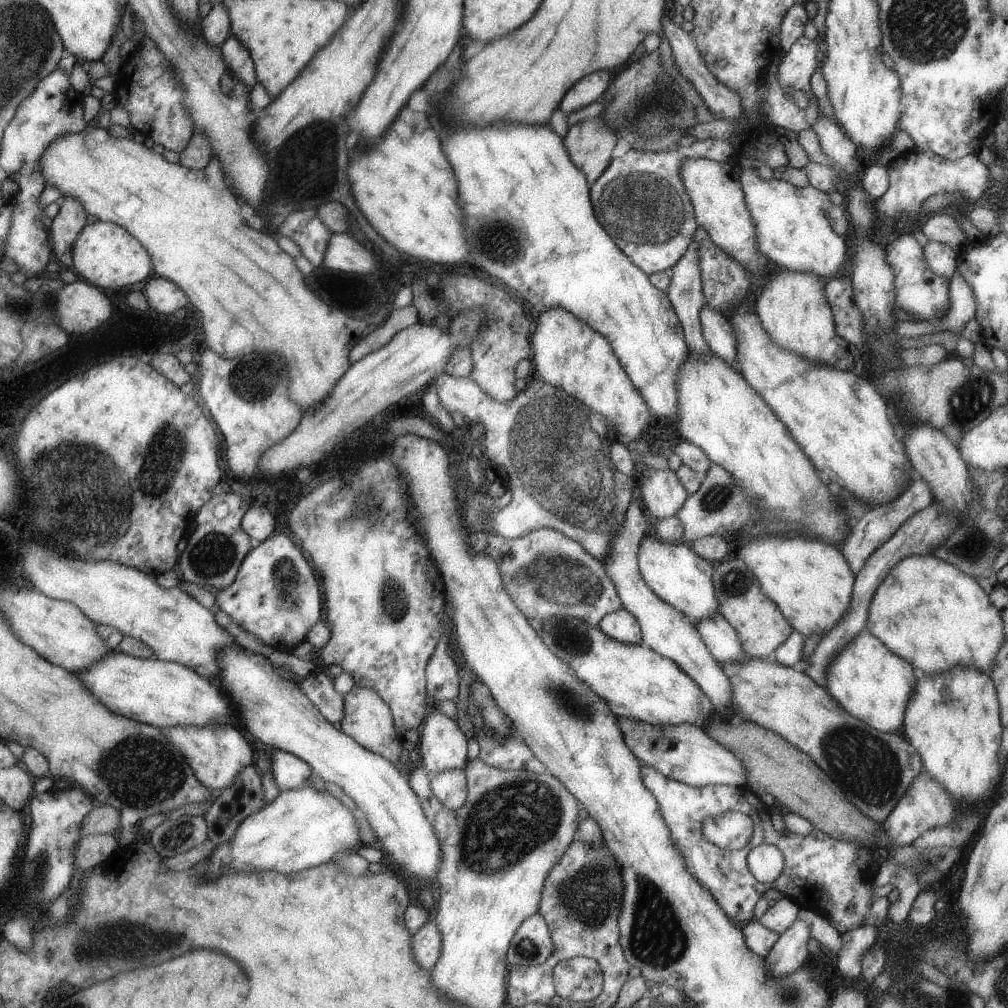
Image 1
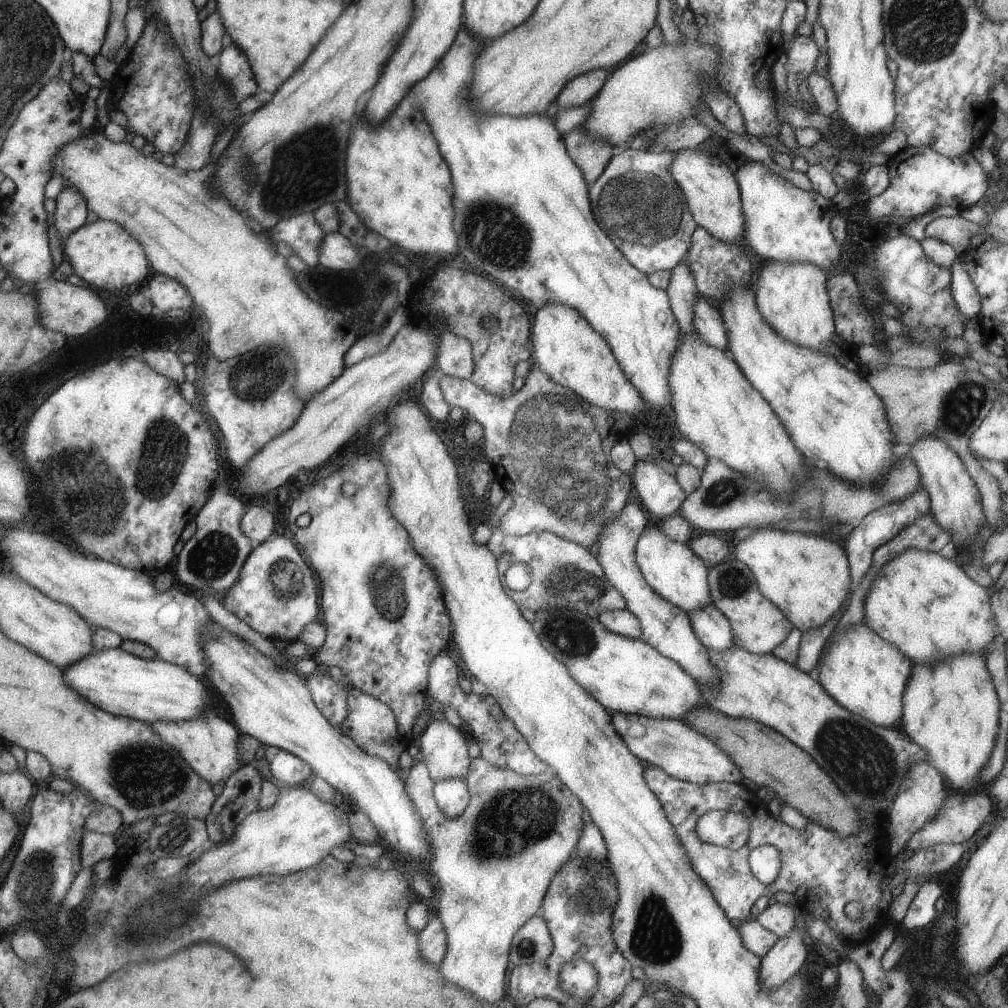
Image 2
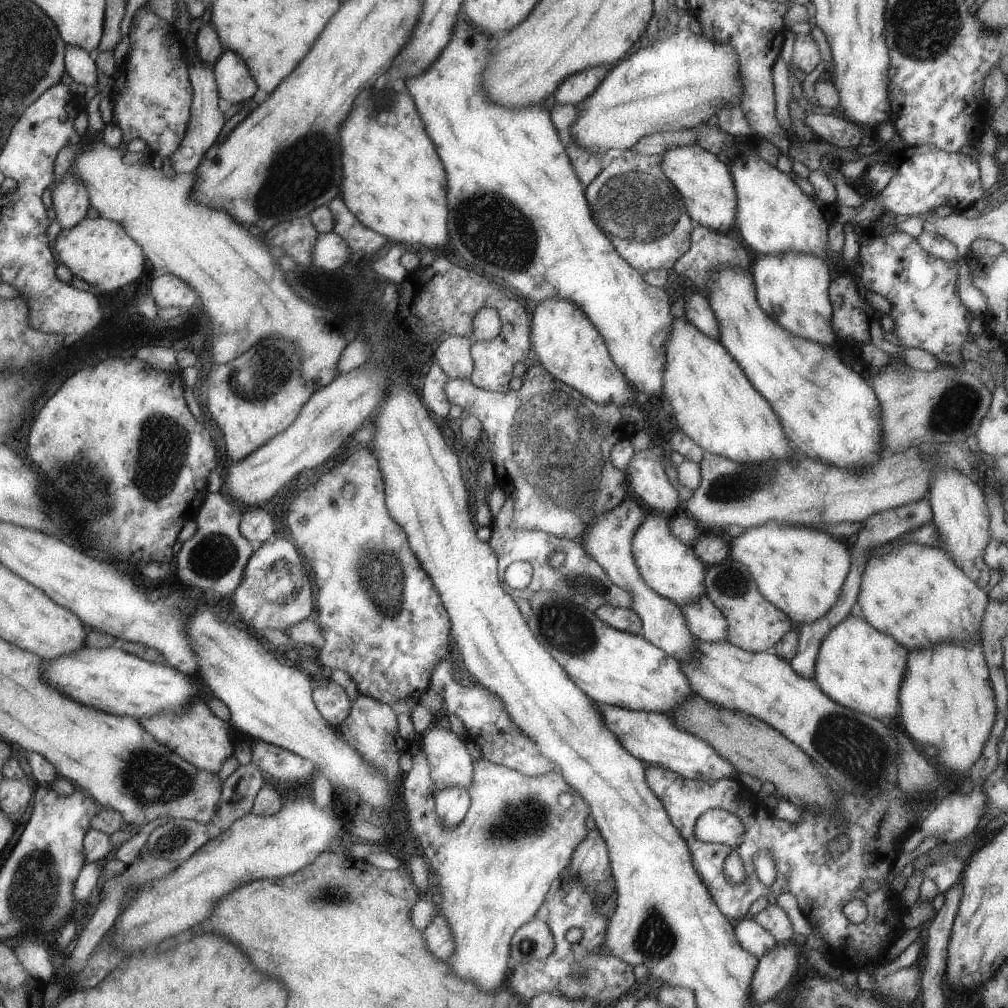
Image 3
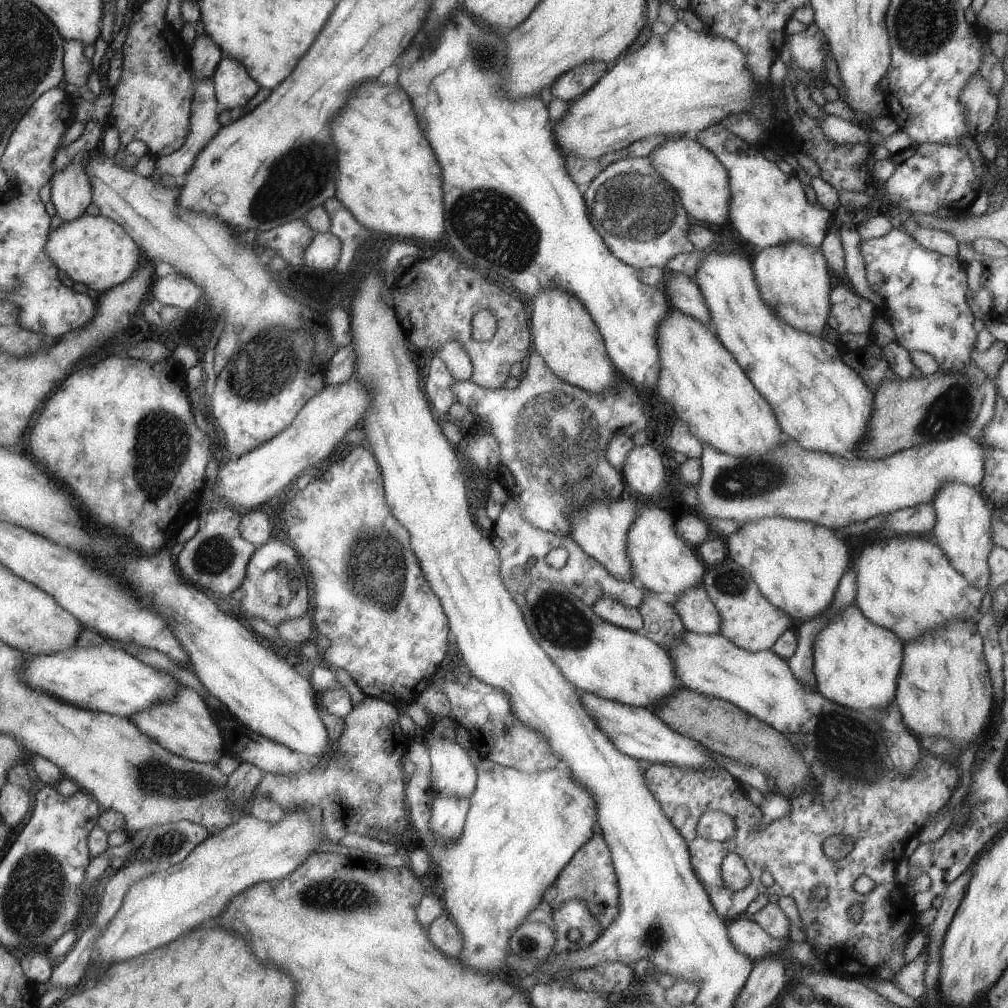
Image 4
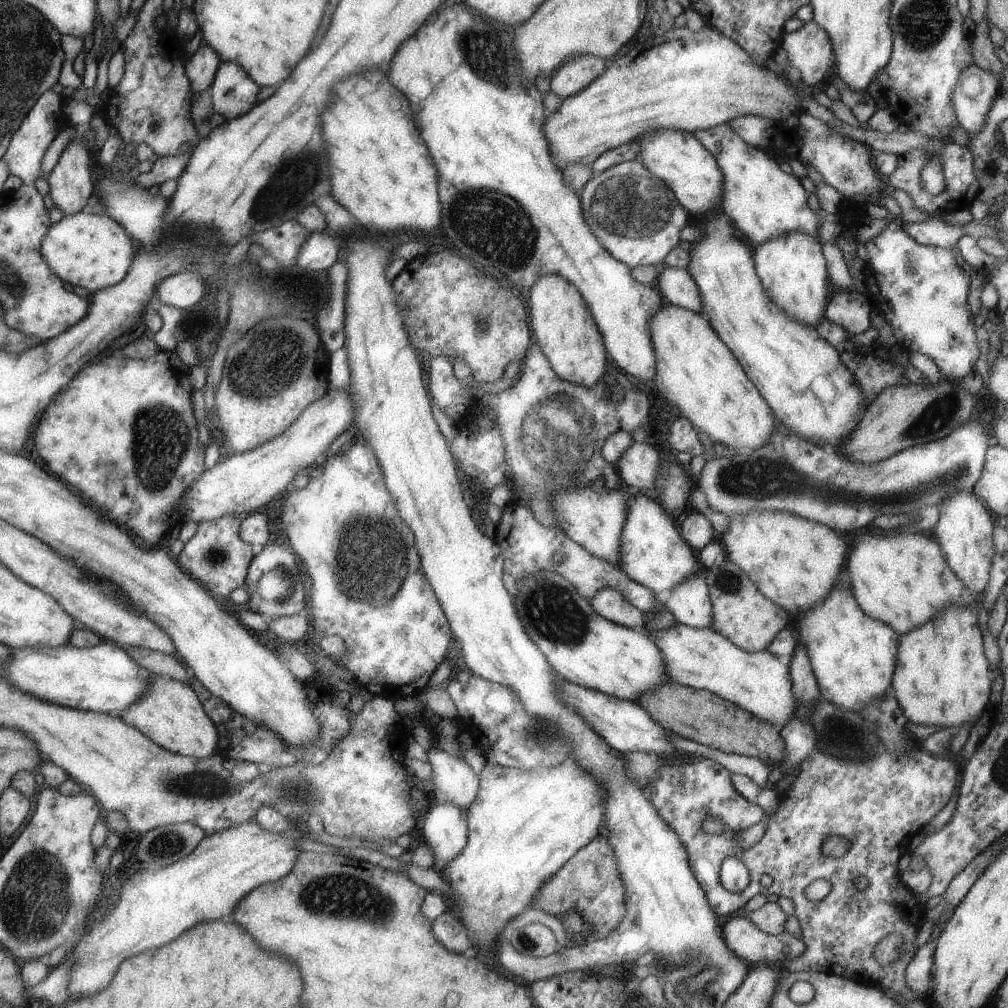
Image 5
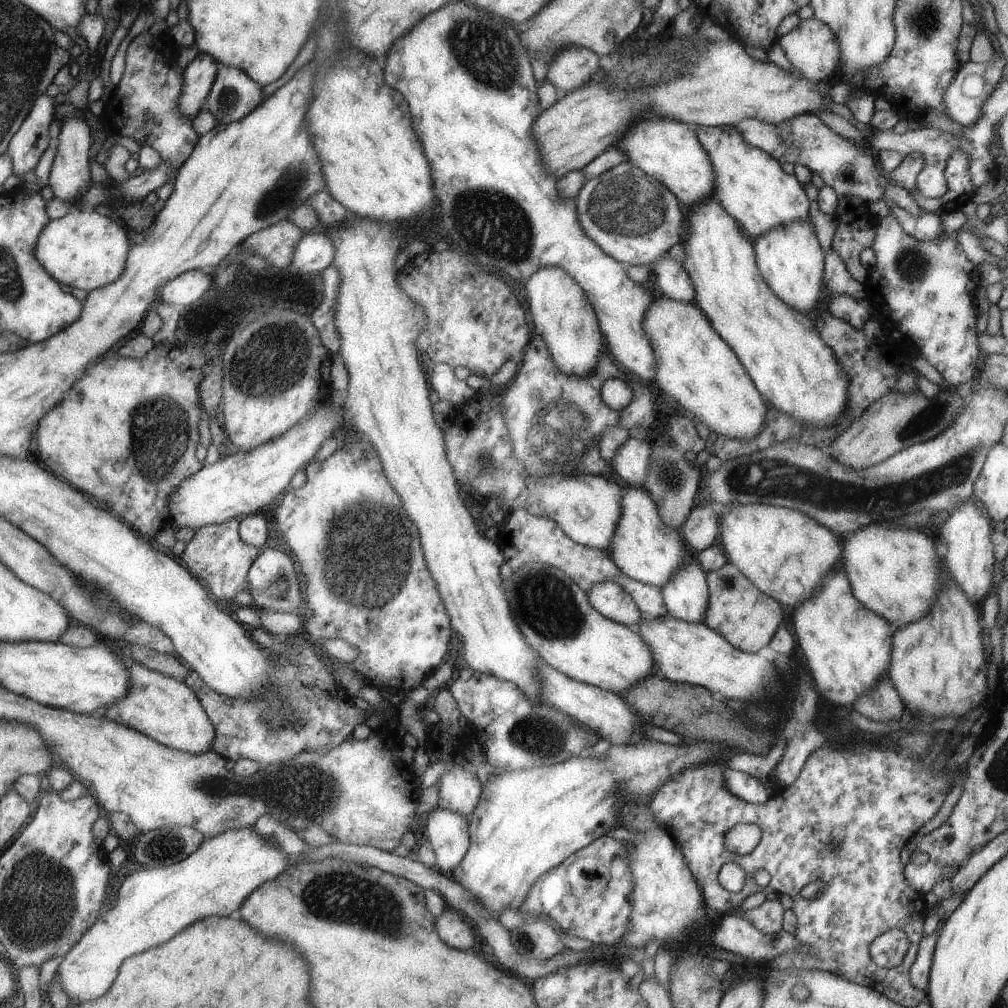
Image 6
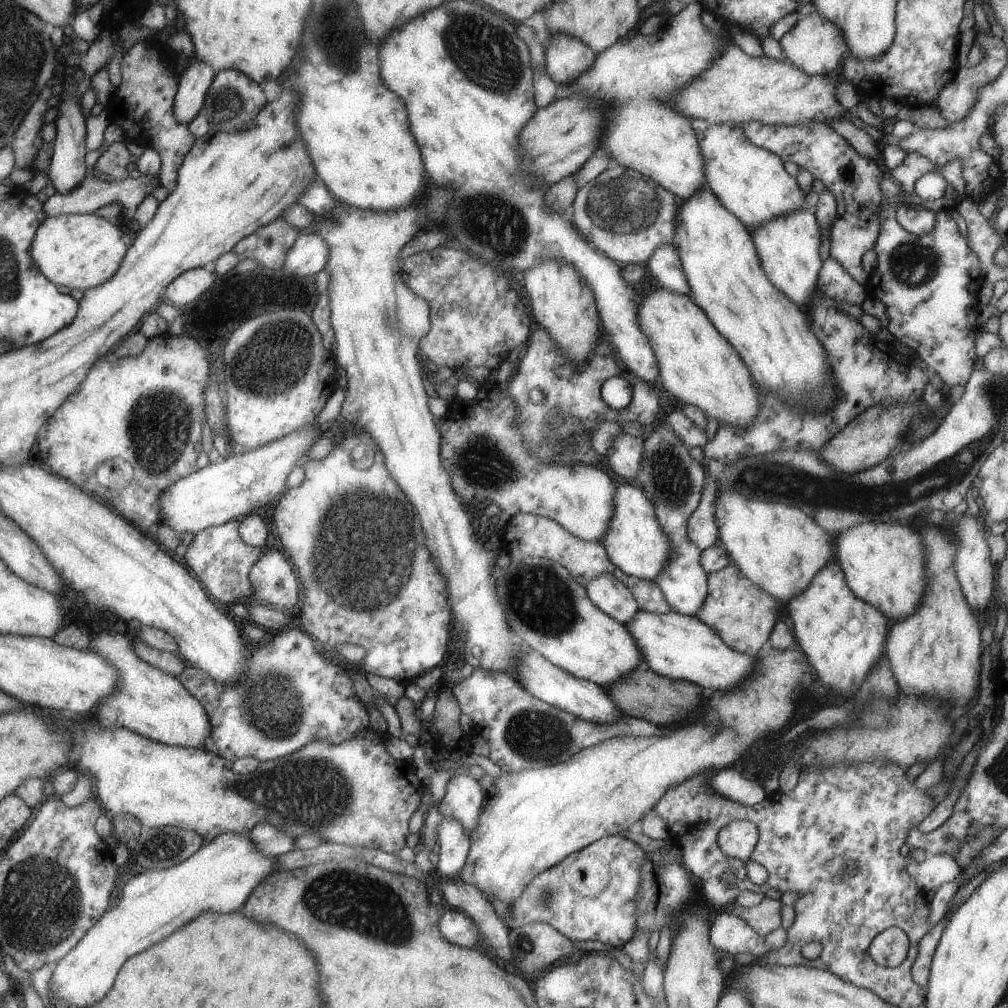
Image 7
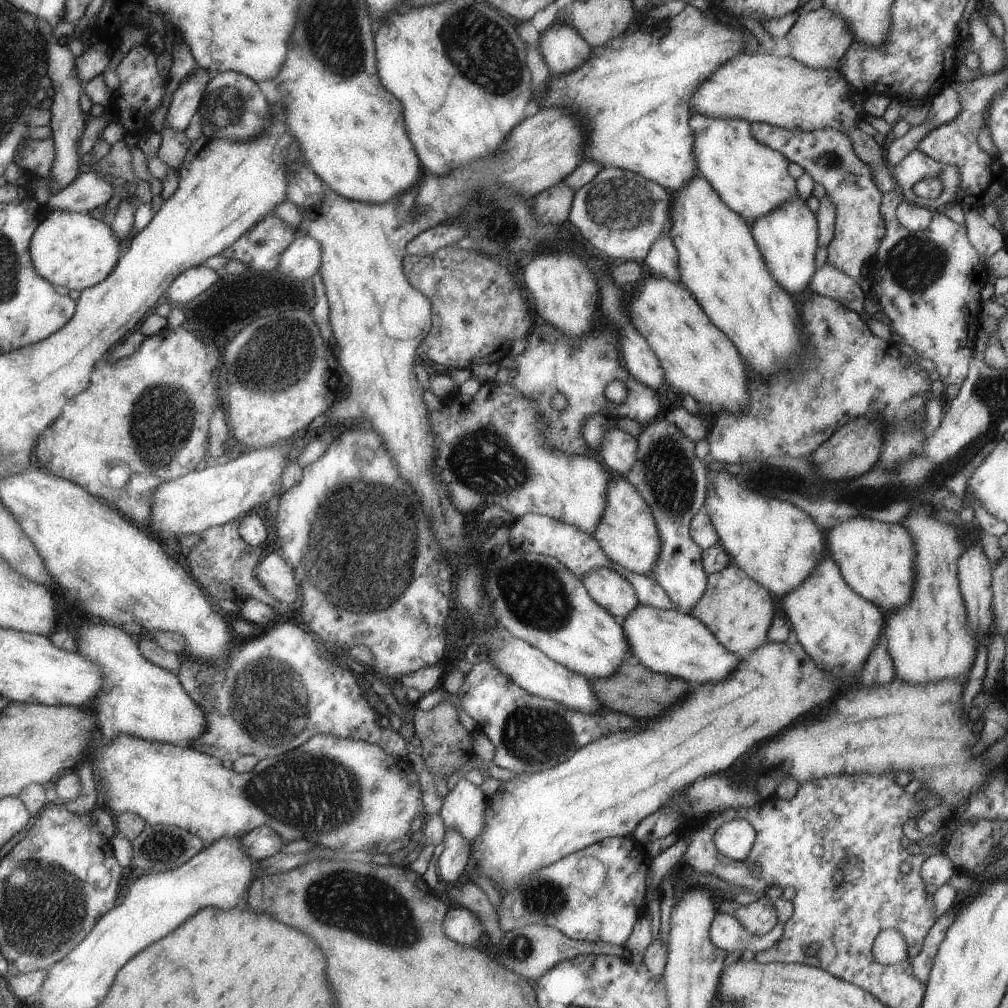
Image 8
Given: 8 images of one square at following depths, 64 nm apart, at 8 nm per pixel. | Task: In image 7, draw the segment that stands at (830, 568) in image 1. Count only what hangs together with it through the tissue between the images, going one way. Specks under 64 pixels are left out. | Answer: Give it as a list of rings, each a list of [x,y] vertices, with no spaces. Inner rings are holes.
[[[719,482],[716,483],[713,518],[718,530],[718,544],[725,549],[730,562],[736,565],[747,580],[773,598],[787,602],[789,598],[801,594],[809,586],[809,580],[819,572],[819,568],[823,568],[827,560],[833,560],[833,539],[799,508],[779,502],[749,500],[741,496],[737,490],[721,490]]]

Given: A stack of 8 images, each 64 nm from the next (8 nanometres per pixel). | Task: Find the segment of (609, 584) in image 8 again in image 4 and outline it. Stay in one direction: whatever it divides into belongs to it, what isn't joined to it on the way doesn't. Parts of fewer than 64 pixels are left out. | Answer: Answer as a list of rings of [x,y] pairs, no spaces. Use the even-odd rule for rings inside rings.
[[[601,596],[590,607],[601,620],[605,620],[613,626],[626,628],[633,632],[641,632],[643,628],[643,618],[637,609],[625,606],[609,596]]]

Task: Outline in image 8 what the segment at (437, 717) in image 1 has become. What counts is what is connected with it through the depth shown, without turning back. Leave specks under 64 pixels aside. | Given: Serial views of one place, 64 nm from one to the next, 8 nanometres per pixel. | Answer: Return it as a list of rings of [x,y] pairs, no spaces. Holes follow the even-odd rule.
[[[461,778],[445,795],[438,814],[446,830],[457,830],[470,843],[485,826],[485,803],[479,787]]]

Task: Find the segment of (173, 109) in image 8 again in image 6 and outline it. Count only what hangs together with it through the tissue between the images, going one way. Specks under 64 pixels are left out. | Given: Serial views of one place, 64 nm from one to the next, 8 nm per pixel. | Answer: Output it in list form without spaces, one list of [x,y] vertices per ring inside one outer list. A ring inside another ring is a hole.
[[[198,54],[182,70],[183,86],[177,100],[179,112],[194,119],[204,106],[207,93],[211,88],[218,64],[207,54]]]

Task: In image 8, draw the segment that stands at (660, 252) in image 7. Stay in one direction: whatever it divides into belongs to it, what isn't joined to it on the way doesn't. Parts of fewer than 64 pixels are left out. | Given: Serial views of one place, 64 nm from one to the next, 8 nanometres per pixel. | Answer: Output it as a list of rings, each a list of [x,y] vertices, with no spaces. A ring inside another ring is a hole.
[[[668,232],[657,234],[657,240],[651,244],[647,256],[642,263],[647,264],[650,274],[661,276],[669,282],[680,282],[679,268],[677,268],[677,251]]]

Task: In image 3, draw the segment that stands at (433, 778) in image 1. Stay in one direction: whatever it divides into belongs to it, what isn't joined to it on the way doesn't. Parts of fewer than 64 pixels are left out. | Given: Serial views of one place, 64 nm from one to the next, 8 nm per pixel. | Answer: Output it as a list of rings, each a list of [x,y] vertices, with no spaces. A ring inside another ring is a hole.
[[[458,785],[436,789],[433,794],[436,816],[441,825],[453,827],[464,820],[470,808],[468,791]]]

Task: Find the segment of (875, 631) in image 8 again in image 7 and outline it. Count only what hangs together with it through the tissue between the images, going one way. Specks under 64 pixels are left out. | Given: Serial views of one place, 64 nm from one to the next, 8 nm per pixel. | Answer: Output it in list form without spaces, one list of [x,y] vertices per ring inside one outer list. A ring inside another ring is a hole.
[[[831,559],[809,580],[809,586],[785,605],[793,624],[794,640],[823,686],[820,692],[831,692],[841,698],[854,696],[884,654],[889,620],[851,592],[840,566]]]

